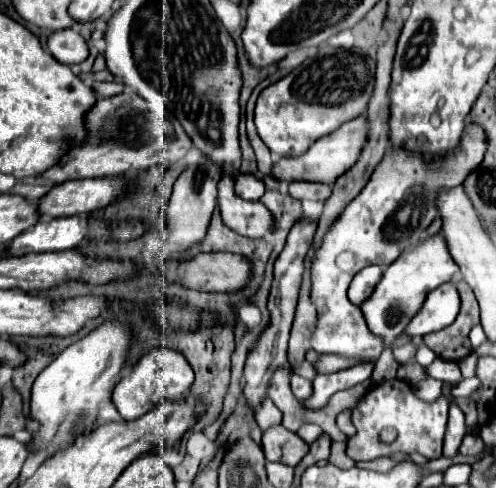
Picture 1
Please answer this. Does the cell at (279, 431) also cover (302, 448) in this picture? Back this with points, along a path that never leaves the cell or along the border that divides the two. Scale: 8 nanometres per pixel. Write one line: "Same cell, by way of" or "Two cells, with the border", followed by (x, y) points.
Same cell, by way of (291, 436)

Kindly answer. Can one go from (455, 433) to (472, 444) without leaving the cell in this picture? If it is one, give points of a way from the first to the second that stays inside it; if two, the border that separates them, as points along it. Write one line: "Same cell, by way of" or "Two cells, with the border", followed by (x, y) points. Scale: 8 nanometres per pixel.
Two cells, with the border (460, 454), (460, 444), (462, 443), (464, 436), (469, 431)

